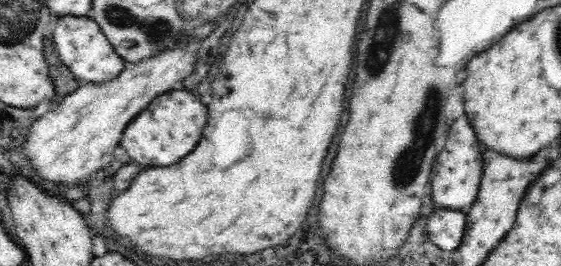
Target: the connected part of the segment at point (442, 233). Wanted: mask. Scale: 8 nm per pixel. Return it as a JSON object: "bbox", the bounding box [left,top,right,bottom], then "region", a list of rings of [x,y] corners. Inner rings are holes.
{"bbox":[427,210,466,250],"region":[[[434,210],[427,220],[428,236],[442,250],[457,250],[466,230],[466,214],[458,210]]]}

